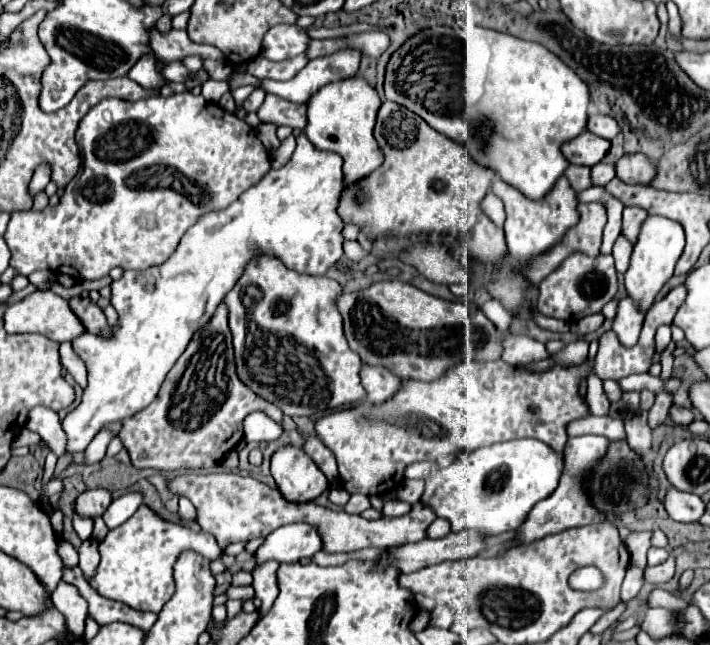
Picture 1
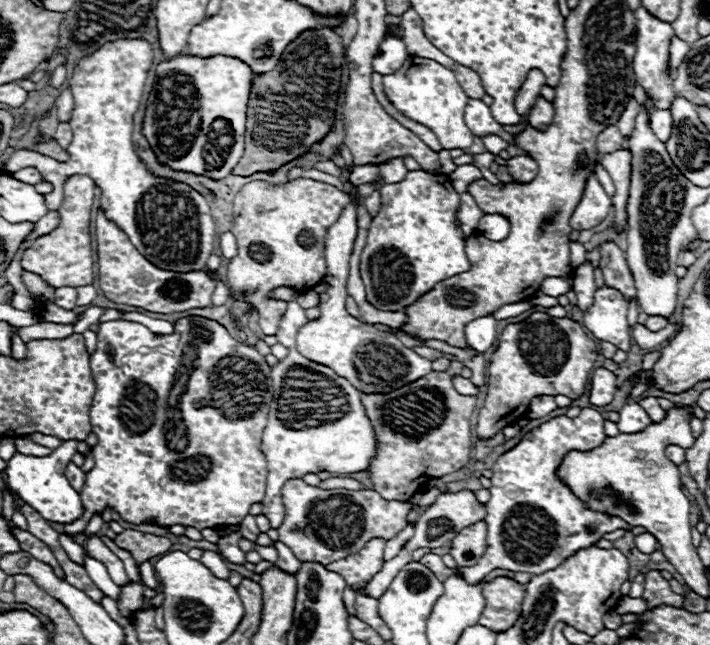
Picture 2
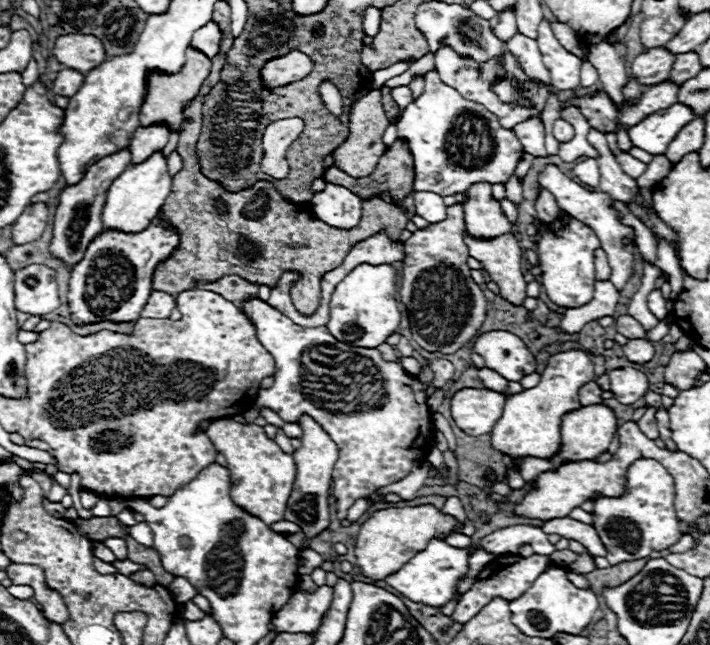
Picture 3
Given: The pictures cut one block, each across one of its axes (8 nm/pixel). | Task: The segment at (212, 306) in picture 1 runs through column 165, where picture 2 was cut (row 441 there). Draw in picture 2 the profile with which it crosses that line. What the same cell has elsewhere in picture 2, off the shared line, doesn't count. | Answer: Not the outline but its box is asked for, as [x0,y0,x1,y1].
[262,368,376,528]

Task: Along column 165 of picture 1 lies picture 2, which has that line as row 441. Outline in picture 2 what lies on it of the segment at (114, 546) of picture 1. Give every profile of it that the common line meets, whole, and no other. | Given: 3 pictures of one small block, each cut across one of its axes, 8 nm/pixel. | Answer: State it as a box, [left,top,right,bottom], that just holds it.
[458,408,626,586]

